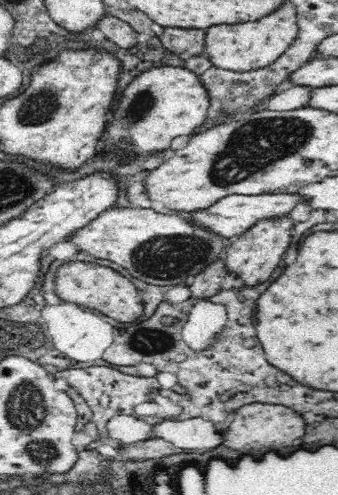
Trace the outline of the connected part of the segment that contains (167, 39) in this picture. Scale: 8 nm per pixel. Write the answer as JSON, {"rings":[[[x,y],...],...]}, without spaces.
{"rings":[[[185,28],[164,29],[159,40],[169,51],[182,57],[205,54],[205,30],[191,30],[191,28],[189,30]]]}

